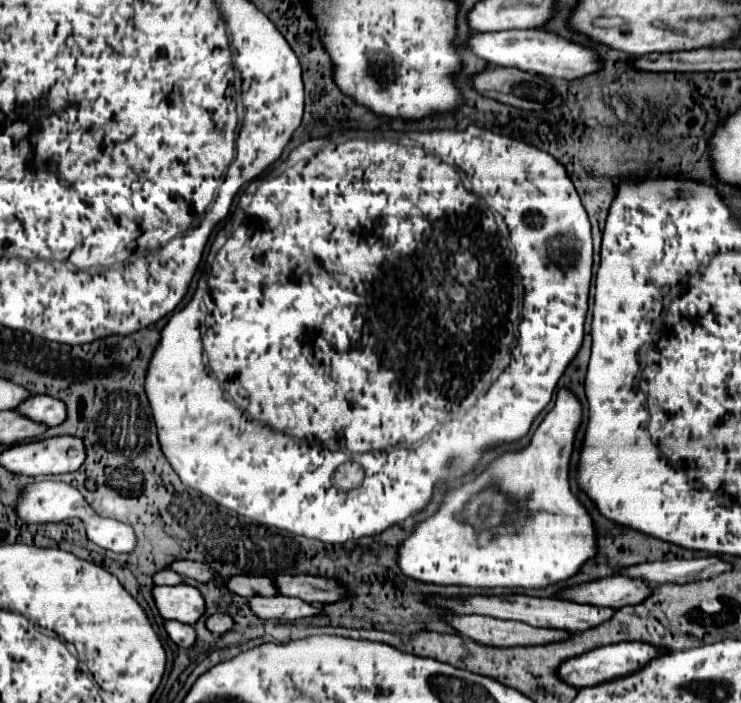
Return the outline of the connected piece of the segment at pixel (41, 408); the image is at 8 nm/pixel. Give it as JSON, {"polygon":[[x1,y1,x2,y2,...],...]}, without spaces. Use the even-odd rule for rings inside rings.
{"polygon":[[33,395,27,397,25,401,21,401,15,411,23,413,25,417,31,417,31,421,47,425,47,427,55,427,59,425,59,421,65,421,65,405,49,395]]}

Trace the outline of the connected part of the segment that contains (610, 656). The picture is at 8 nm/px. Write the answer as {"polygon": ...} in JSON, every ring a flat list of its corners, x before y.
{"polygon":[[627,641,627,643,615,643,615,645,605,645,605,647,597,647,593,651,587,651,579,657,571,657,567,659,563,665,559,665,557,669,557,677,573,687,591,687,591,685,599,685,603,681,611,681,615,677,623,677,629,673,635,673,635,669,641,669,641,665,645,665,647,661,665,655,667,651,659,651,657,647,649,645,649,643,639,643,639,641]]}

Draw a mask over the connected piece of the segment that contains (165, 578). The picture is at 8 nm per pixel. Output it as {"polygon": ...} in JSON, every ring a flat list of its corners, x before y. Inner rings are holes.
{"polygon":[[169,569,157,571,157,573,153,575,153,583,155,583,155,585,177,585,177,583,181,583,181,575,177,575,177,573,169,571]]}

